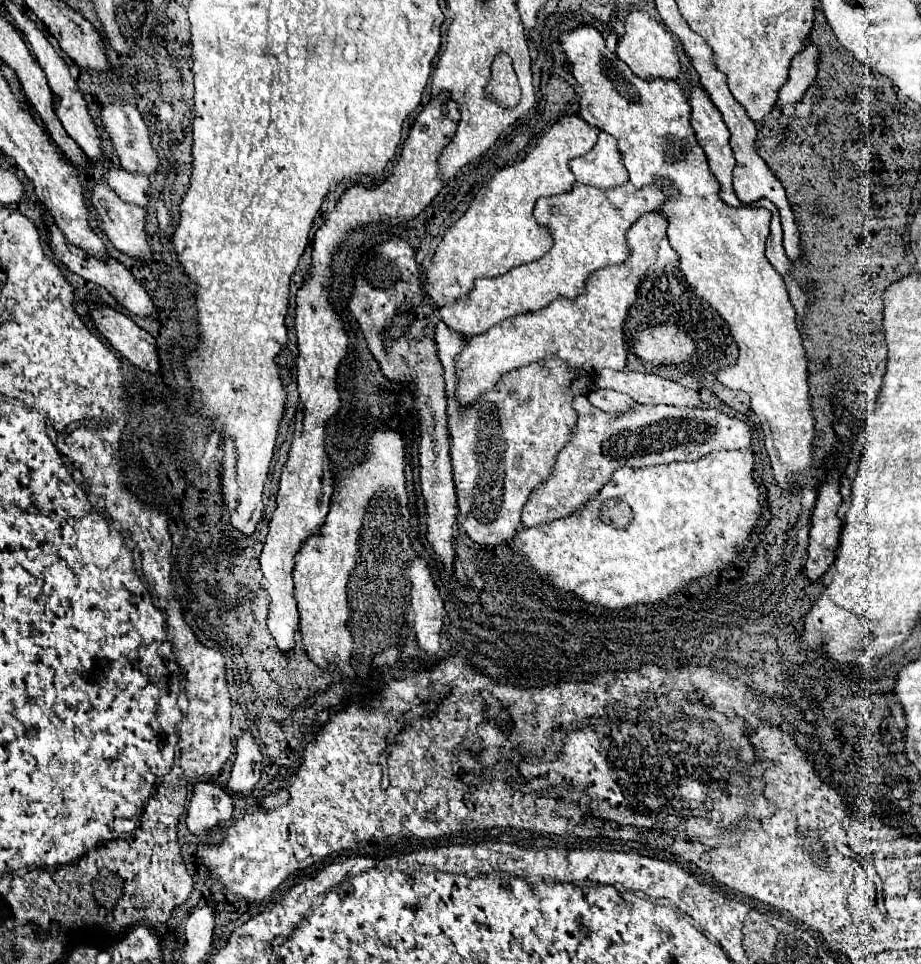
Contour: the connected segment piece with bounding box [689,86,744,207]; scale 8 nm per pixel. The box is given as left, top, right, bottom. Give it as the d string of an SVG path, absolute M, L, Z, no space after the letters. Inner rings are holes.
M693 86L689 104L691 104L691 126L693 126L695 134L697 134L697 142L701 144L701 148L705 150L705 154L707 154L707 158L709 158L709 168L711 168L711 172L715 174L715 178L717 178L719 184L721 184L721 198L723 198L723 201L729 204L729 206L743 206L744 204L740 200L737 200L737 196L735 196L735 192L733 192L731 178L733 178L733 168L735 168L737 162L731 144L729 144L729 130L727 130L727 126L725 126L725 122L723 122L723 118L721 118L721 114L719 114L719 110L711 104L709 96L707 96L705 90L699 88L699 86Z

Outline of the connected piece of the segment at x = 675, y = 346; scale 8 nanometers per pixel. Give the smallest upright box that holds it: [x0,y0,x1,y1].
[633,324,695,364]

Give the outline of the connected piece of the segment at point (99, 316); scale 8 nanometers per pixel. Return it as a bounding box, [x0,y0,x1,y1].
[91,306,161,374]

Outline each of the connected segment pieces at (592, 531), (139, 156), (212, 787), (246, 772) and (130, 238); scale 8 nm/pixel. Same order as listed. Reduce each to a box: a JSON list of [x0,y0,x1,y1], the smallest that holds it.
[[509,450,761,610],[101,102,161,176],[187,780,233,836],[227,730,263,796],[93,182,153,262]]

